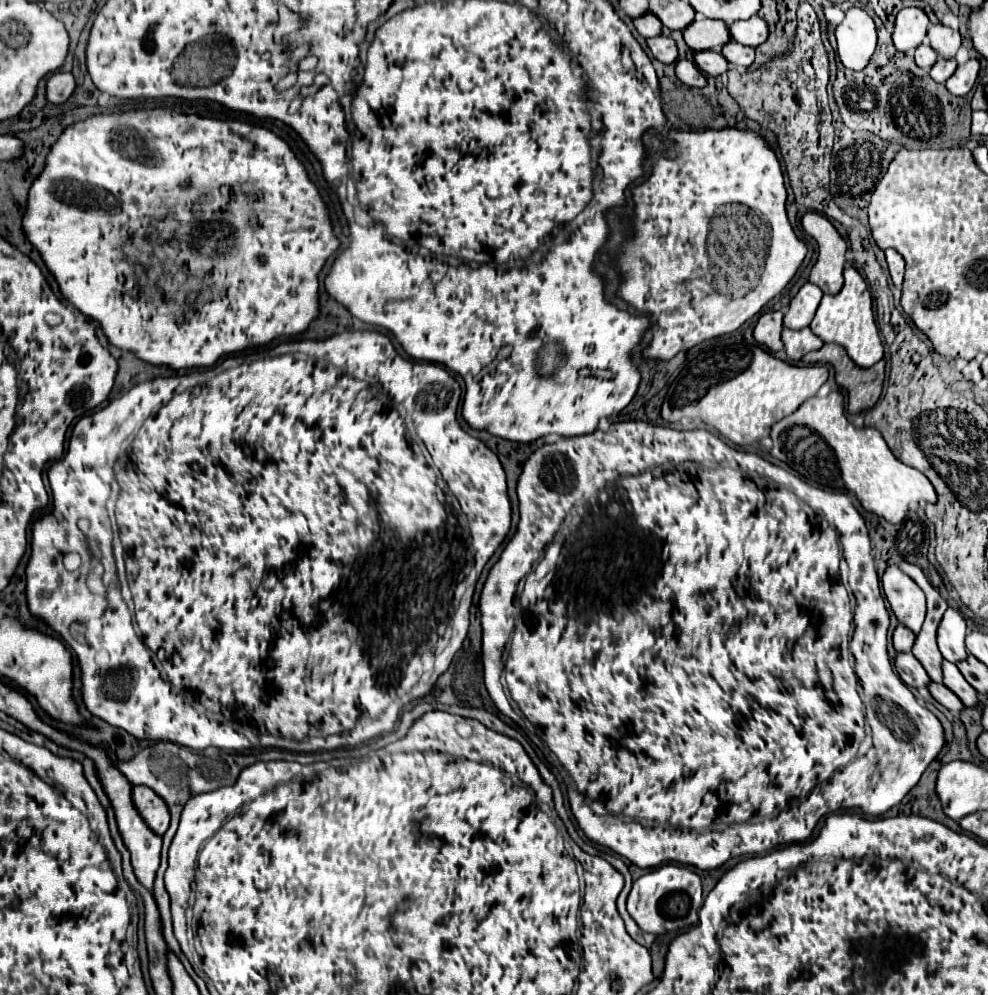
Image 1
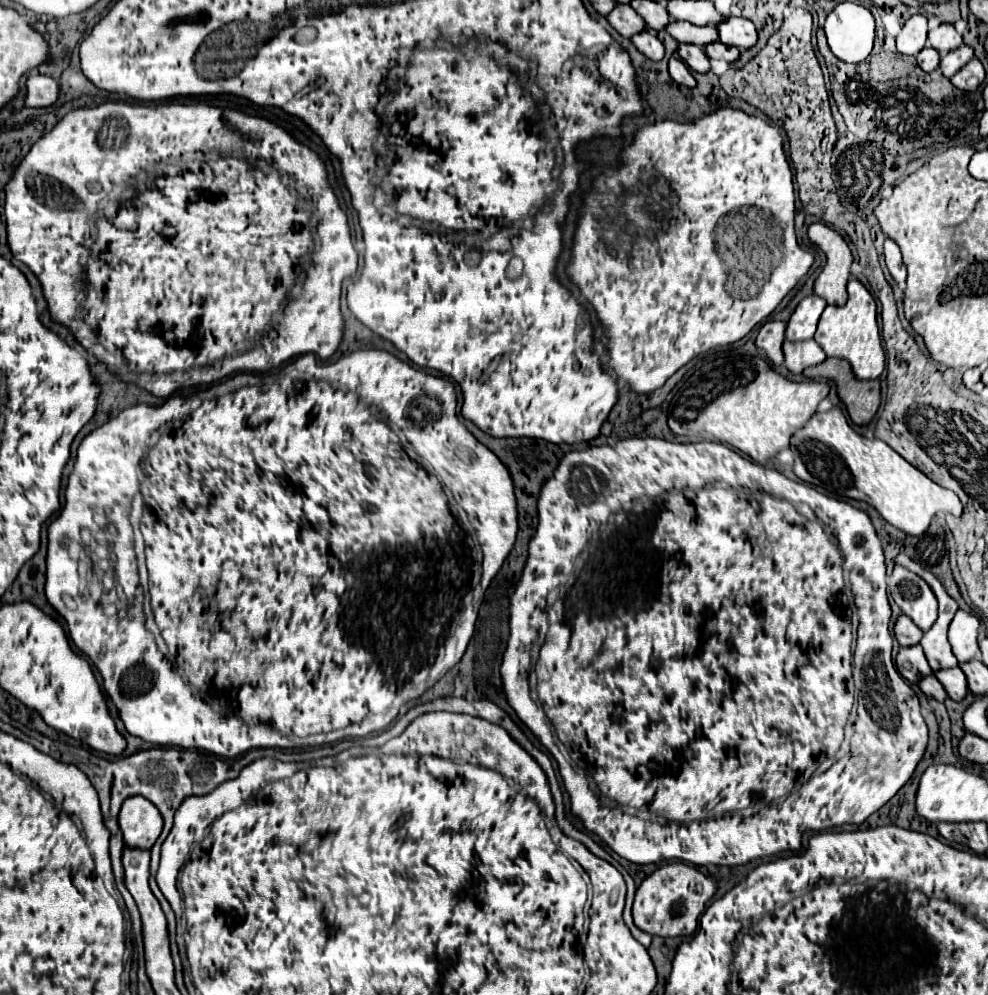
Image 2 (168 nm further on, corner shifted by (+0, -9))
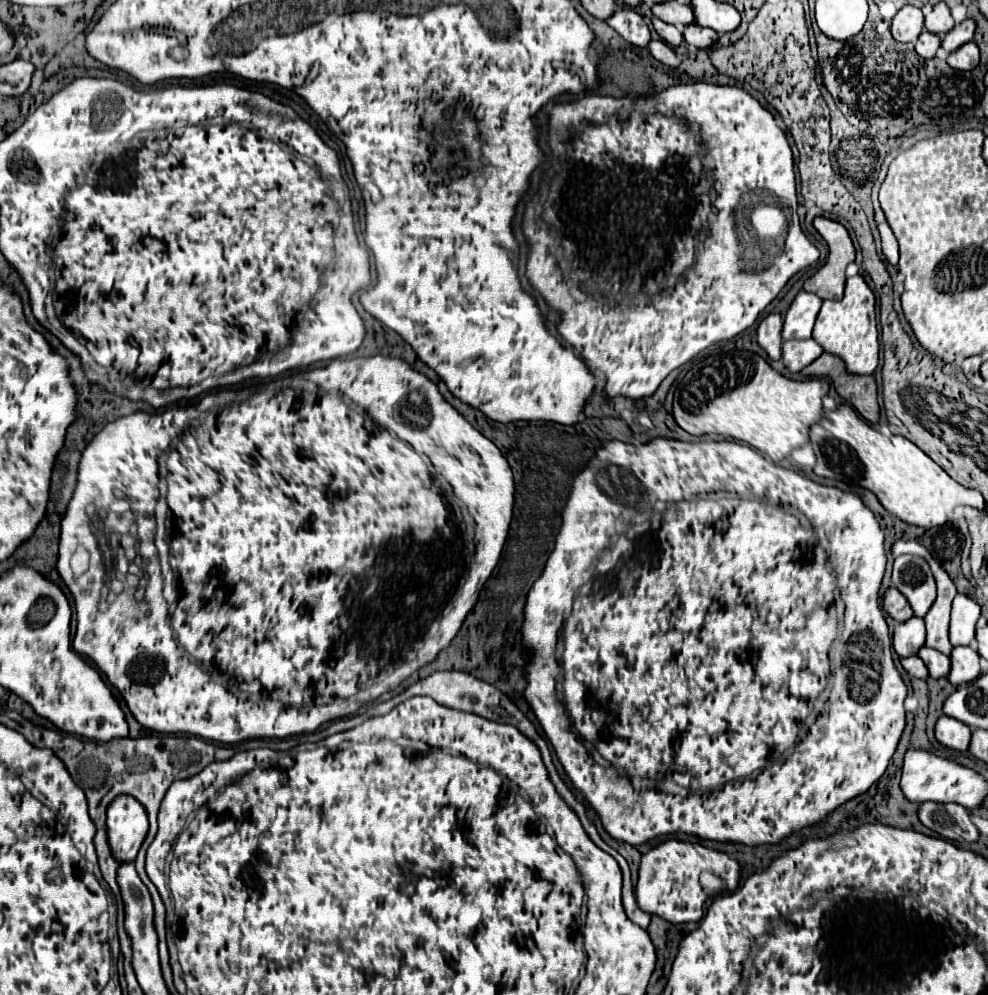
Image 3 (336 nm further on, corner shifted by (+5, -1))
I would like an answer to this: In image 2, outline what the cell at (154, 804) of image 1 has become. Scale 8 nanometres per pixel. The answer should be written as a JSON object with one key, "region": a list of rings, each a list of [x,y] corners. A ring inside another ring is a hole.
{"region":[[[128,797],[120,809],[118,823],[124,843],[138,849],[152,849],[164,827],[158,807],[144,797]]]}

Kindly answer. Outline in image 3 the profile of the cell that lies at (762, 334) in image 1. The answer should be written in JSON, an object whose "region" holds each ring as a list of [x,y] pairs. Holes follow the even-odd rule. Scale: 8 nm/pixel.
{"region":[[[771,313],[759,323],[759,329],[757,329],[757,341],[773,361],[781,359],[781,343],[783,343],[781,327],[783,327],[781,315]]]}

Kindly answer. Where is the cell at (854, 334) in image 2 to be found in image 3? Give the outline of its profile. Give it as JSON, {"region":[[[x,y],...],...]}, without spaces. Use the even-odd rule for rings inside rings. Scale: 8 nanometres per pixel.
{"region":[[[861,275],[849,277],[845,285],[845,297],[841,301],[823,301],[819,311],[813,339],[833,355],[839,355],[847,371],[855,375],[869,375],[877,369],[879,363],[879,333],[875,317],[875,295]]]}

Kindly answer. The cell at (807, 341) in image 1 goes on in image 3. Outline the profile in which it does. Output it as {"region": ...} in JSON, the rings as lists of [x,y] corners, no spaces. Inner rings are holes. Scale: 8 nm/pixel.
{"region":[[[815,339],[805,341],[785,341],[783,343],[783,363],[791,373],[799,373],[803,367],[813,363],[823,353],[823,347]]]}

